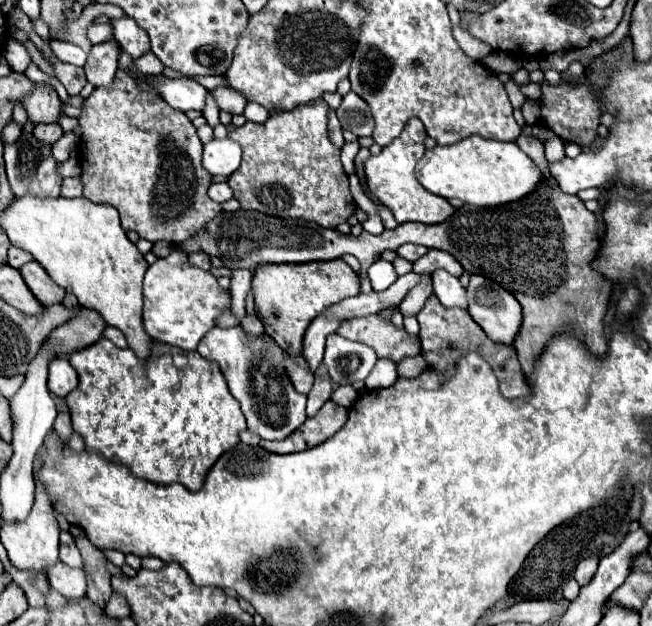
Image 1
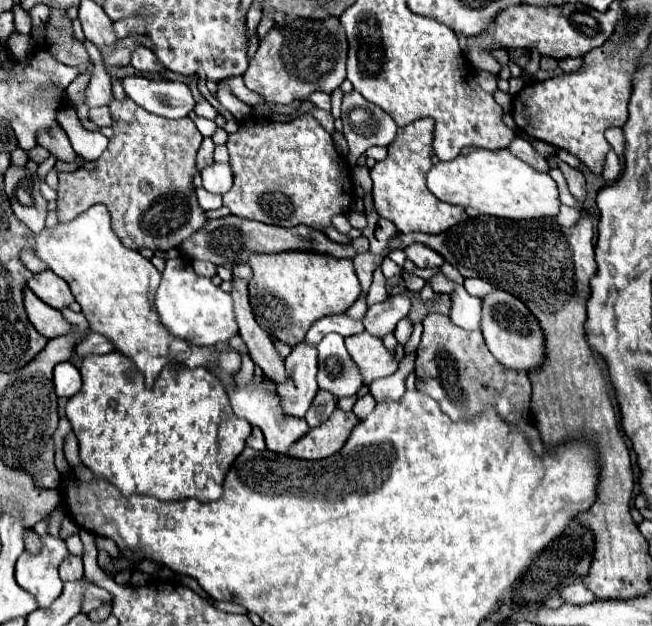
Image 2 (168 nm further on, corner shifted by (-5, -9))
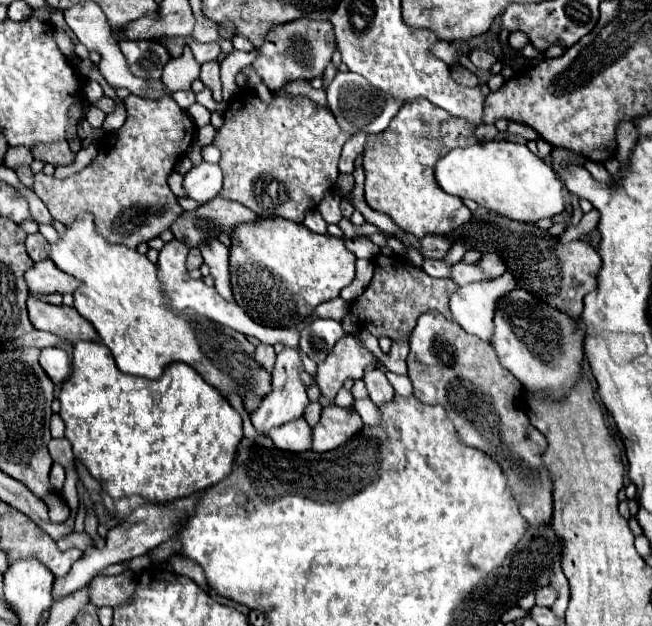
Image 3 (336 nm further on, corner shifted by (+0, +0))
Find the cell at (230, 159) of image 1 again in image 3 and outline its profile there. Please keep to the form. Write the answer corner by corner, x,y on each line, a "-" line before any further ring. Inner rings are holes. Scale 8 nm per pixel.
201,162
199,166
191,168
183,178
183,188
187,198
199,204
215,198
221,192
221,186
223,186
223,174
217,164

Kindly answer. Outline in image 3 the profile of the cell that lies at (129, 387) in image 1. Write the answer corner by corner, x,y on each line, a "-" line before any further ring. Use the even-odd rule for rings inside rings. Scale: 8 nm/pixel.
75,342
71,376
59,392
64,436
73,446
75,458
101,482
103,490
113,498
141,496
147,502
173,502
191,496
225,480
233,468
237,446
243,438
241,416
225,396
209,386
191,366
183,362
171,364
159,380
123,374
109,348
99,342

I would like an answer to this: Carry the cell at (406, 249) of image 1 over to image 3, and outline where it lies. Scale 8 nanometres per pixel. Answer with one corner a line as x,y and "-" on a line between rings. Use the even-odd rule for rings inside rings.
425,236
419,242
421,242
423,254
429,258
445,258
451,248
451,242
443,236

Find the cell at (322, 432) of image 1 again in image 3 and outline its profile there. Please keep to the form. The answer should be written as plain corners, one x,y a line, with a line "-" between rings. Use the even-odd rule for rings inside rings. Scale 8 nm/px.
327,406
321,412
319,424
313,428
313,450
327,452
343,446
351,436
363,428
363,420
355,410
341,406

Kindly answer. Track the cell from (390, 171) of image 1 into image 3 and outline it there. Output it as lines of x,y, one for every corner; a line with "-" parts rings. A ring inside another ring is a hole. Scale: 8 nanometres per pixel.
409,100
401,106
385,132
367,138
367,148
363,150
367,204
387,214
403,232
415,234
417,238
427,234
449,236
455,228
471,220
471,210
461,198
443,192
435,184
435,164
447,150
475,142
473,124
447,116
447,112
429,100

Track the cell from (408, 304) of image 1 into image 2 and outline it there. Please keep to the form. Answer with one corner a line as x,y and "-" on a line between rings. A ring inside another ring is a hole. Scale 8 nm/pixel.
406,317
406,319
402,319
402,321
398,321
394,335
396,335
398,343
402,343
402,345
404,345
404,343
410,339
410,335
412,335
412,321
410,321
408,317

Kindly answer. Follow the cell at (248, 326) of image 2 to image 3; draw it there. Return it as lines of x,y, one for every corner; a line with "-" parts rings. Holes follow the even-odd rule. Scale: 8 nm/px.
207,240
207,244
199,244
203,262
209,266
211,276
215,278
215,288
225,300
233,300
229,286
229,248
219,240

